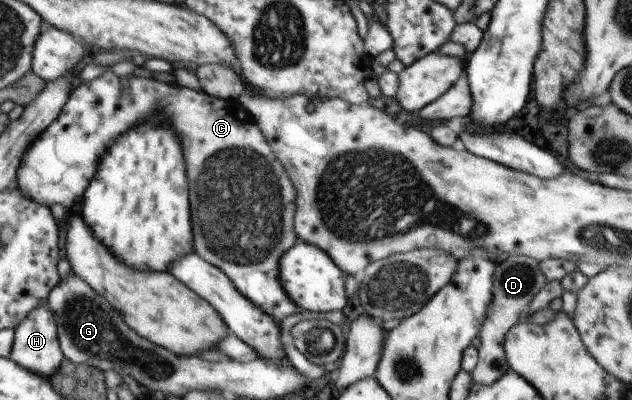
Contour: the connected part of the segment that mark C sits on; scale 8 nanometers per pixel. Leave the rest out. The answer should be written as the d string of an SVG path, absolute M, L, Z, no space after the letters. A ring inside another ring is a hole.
M113 71L90 81L77 81L58 118L26 149L17 170L16 188L42 206L50 208L60 204L68 210L78 202L78 198L85 195L109 146L119 136L156 114L162 114L169 119L169 124L184 150L186 172L190 182L194 252L227 274L240 294L257 307L263 308L264 312L280 324L284 318L294 314L298 307L282 288L278 270L281 256L298 240L295 233L296 191L262 131L237 99L219 99L202 90L195 91L178 84L167 84L134 74L123 78L115 75ZM196 162L202 164L200 174L196 174ZM238 238L244 238L244 242L238 244Z

